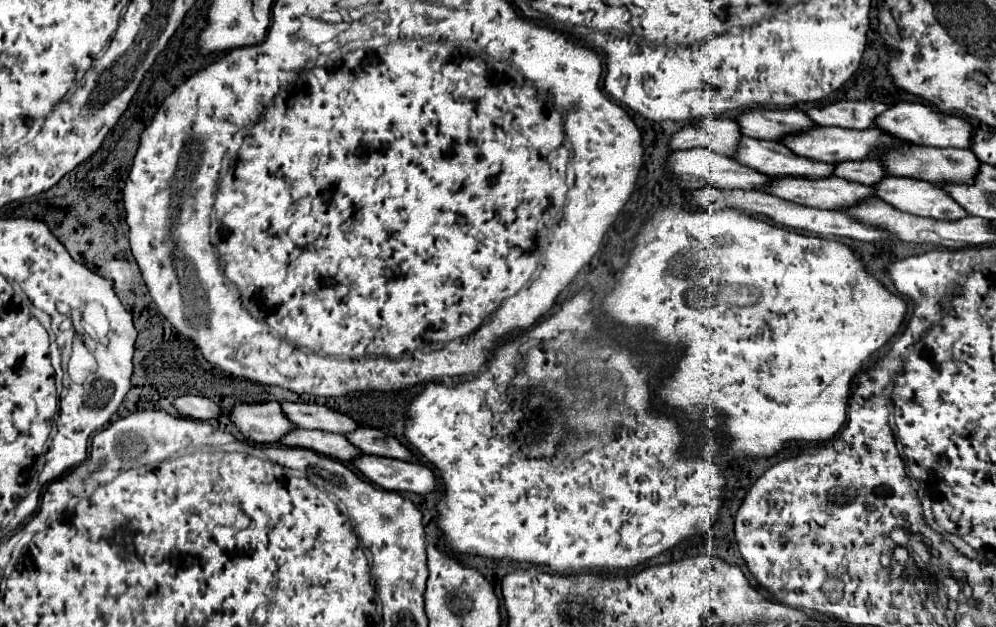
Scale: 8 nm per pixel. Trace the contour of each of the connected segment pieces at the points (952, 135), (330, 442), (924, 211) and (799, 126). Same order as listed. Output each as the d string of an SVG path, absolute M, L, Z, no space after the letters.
M898 102L888 108L888 112L882 112L876 118L874 128L880 128L882 132L890 132L890 136L900 136L900 140L908 140L916 146L936 146L936 148L970 148L972 146L972 126L954 114L942 114L932 106L920 104L920 102Z
M294 428L288 432L288 436L280 438L280 444L284 446L300 446L300 448L310 448L314 452L338 458L338 460L352 460L360 454L348 440L340 434L324 432L324 430L302 430Z
M886 176L876 182L876 196L900 212L934 220L954 221L964 218L966 212L940 186L924 180Z
M752 108L744 110L736 122L744 136L762 140L780 140L782 136L810 130L814 122L796 108Z

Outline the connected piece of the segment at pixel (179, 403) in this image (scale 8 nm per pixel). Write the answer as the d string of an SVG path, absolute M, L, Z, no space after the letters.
M192 394L180 396L172 404L182 416L194 418L194 420L212 420L220 414L220 408L212 400L202 396L192 396Z

